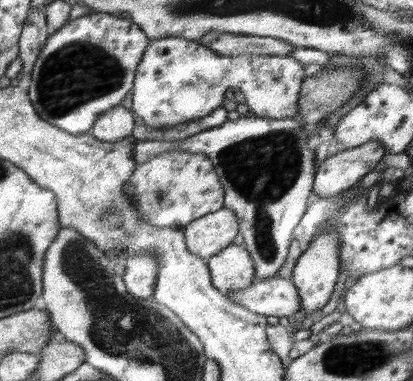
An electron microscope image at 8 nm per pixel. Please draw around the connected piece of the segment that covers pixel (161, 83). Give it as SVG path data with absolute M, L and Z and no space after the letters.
M163 37L151 40L138 65L129 97L133 101L135 115L143 119L146 127L158 130L209 115L221 107L227 89L242 91L249 111L255 116L281 120L297 115L298 99L305 83L303 77L303 65L301 62L289 63L289 56L250 53L225 57L183 37Z

